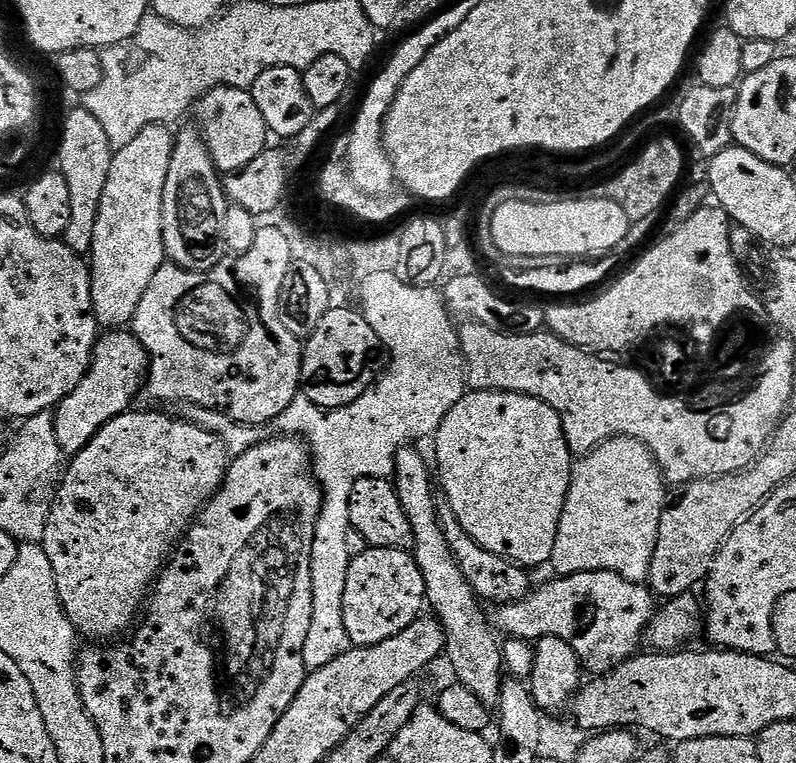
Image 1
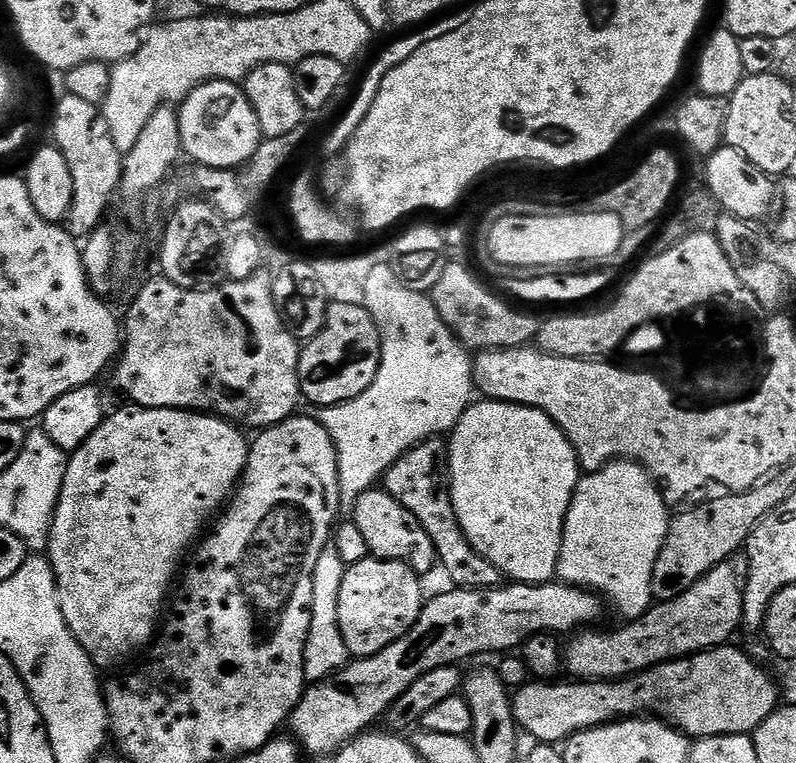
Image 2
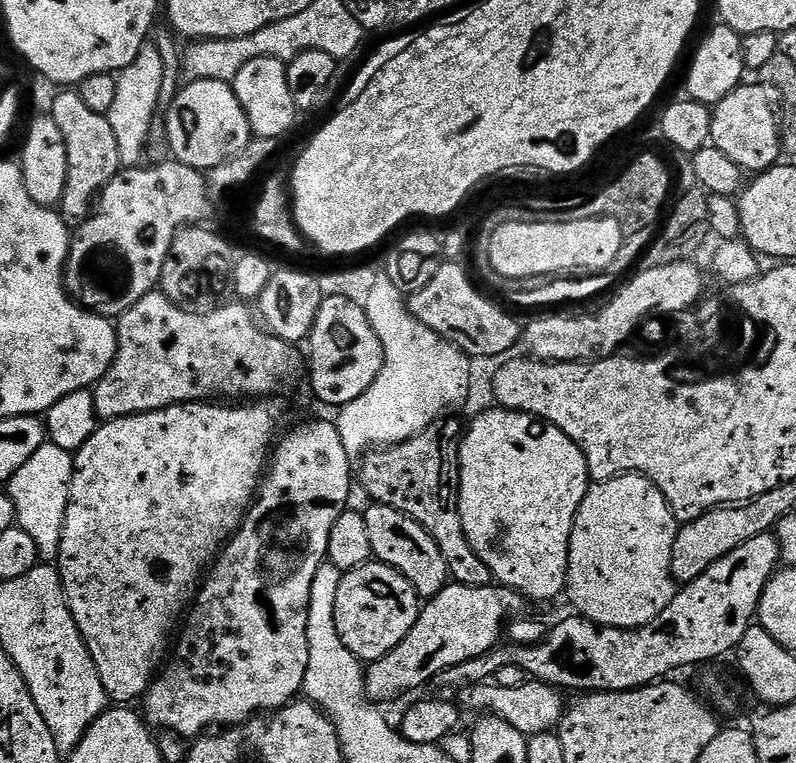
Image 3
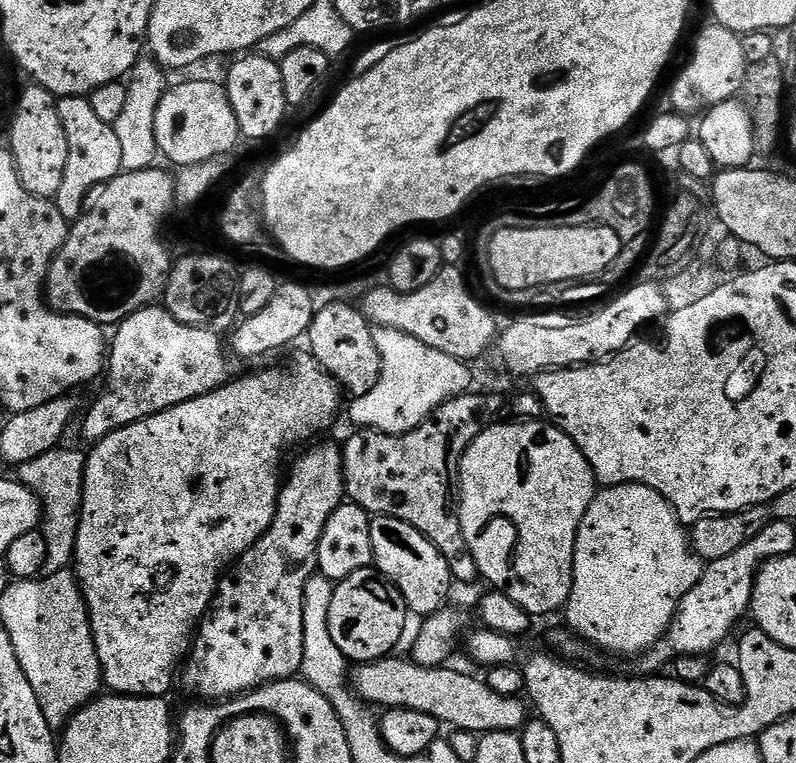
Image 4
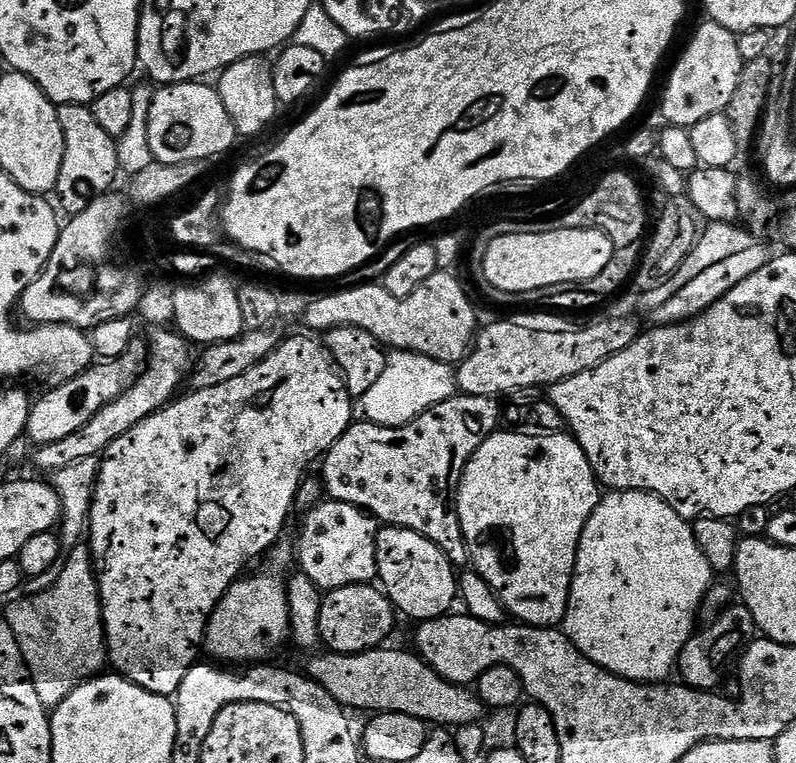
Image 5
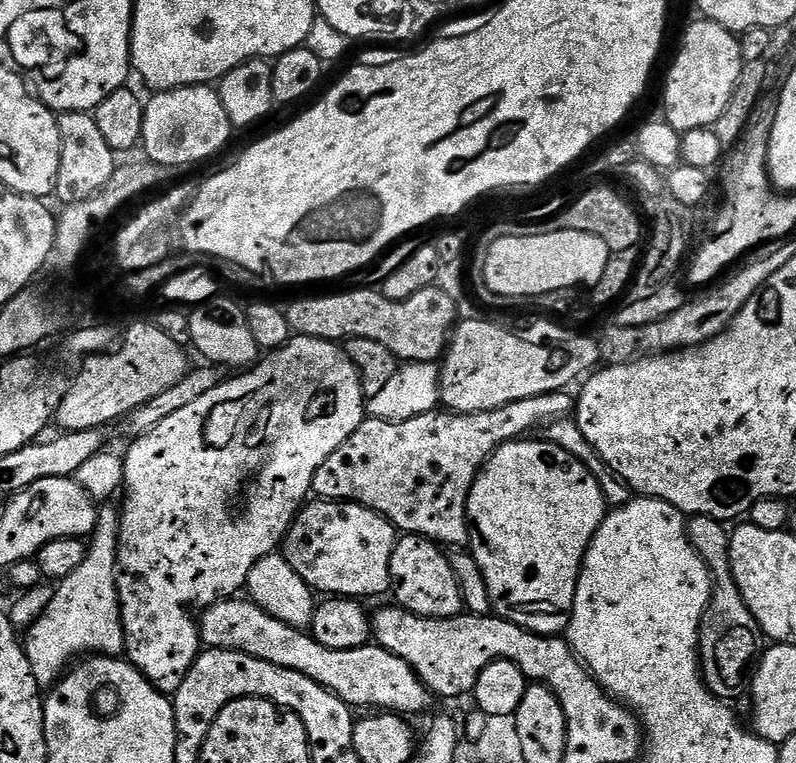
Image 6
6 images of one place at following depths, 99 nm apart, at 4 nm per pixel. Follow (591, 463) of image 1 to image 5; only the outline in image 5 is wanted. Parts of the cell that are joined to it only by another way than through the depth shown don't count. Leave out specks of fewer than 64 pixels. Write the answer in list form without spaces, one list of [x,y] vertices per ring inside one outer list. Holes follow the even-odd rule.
[[[609,491],[601,495],[598,506],[594,514],[590,514],[590,522],[582,530],[582,538],[578,542],[578,554],[576,555],[576,572],[572,576],[572,585],[570,586],[570,598],[568,599],[568,609],[564,615],[562,630],[598,666],[602,666],[608,672],[613,672],[616,676],[621,676],[627,680],[635,680],[637,684],[651,685],[653,682],[664,682],[673,675],[677,667],[682,650],[686,642],[691,640],[697,631],[696,611],[701,611],[704,598],[708,594],[708,589],[714,583],[714,570],[710,562],[706,562],[706,554],[696,541],[696,534],[693,525],[687,520],[683,520],[679,514],[672,509],[660,496],[651,496],[648,492],[618,492]]]

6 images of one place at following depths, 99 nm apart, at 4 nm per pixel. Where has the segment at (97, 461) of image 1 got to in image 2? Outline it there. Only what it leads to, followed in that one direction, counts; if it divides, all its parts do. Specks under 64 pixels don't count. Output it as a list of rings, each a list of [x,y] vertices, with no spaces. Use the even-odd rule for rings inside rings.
[[[127,407],[120,408],[113,416],[111,413],[107,418],[103,419],[97,429],[86,438],[84,444],[68,456],[65,482],[62,486],[61,496],[58,498],[56,513],[53,516],[46,551],[48,560],[52,563],[52,569],[56,575],[56,585],[58,586],[60,605],[62,606],[62,618],[66,618],[66,626],[70,630],[70,634],[74,634],[74,638],[78,638],[80,645],[88,651],[90,658],[96,663],[97,669],[100,670],[116,668],[119,664],[126,663],[139,648],[145,647],[144,649],[147,649],[153,643],[158,632],[158,621],[161,619],[160,607],[163,606],[164,599],[166,599],[165,604],[169,599],[174,588],[174,581],[182,568],[180,559],[183,558],[184,551],[188,547],[191,549],[197,537],[205,531],[204,523],[208,519],[211,521],[225,507],[229,497],[233,495],[234,489],[239,485],[243,477],[250,447],[249,441],[247,439],[244,441],[243,434],[245,435],[245,433],[237,425],[218,416],[183,408]]]

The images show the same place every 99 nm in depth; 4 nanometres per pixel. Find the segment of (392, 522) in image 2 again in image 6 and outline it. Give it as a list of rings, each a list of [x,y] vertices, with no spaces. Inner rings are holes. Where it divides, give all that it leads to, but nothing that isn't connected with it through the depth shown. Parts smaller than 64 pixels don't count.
[[[401,535],[394,546],[394,554],[390,558],[390,574],[396,592],[395,603],[419,616],[430,618],[450,618],[461,615],[465,611],[464,599],[460,593],[460,583],[452,569],[452,561],[447,555],[443,556],[441,549],[433,541],[427,540],[425,536]]]

